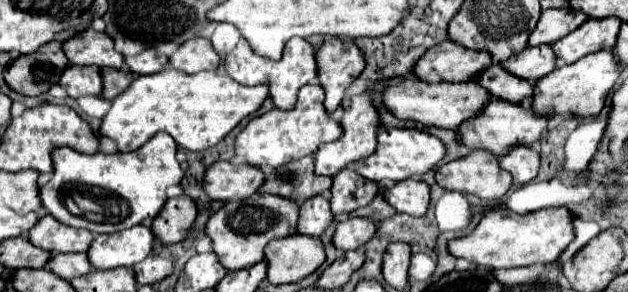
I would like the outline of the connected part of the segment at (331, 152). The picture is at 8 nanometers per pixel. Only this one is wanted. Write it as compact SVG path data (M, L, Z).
M362 92L360 96L354 96L352 100L344 98L342 100L342 108L344 108L344 116L340 120L342 136L336 142L330 142L330 144L318 148L316 154L314 154L314 174L318 174L318 176L330 176L330 178L334 178L348 164L358 162L358 158L366 158L366 156L370 156L374 152L376 132L380 128L380 122L378 122L378 112L372 108L370 94Z

